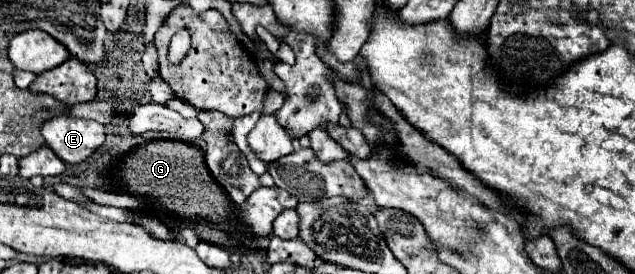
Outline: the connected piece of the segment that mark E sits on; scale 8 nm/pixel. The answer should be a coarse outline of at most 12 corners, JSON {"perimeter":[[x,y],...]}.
{"perimeter":[[54,117],[40,129],[64,161],[80,163],[106,137],[104,125]]}

